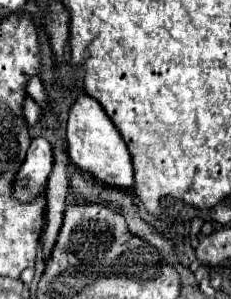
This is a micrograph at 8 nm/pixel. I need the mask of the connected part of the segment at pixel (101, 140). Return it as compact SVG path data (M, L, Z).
M81 93L69 109L67 153L73 165L91 171L99 181L105 181L109 185L123 187L123 189L133 187L133 165L131 165L127 145L121 141L107 113L103 113L103 107L95 103L93 97L87 97L87 93Z

